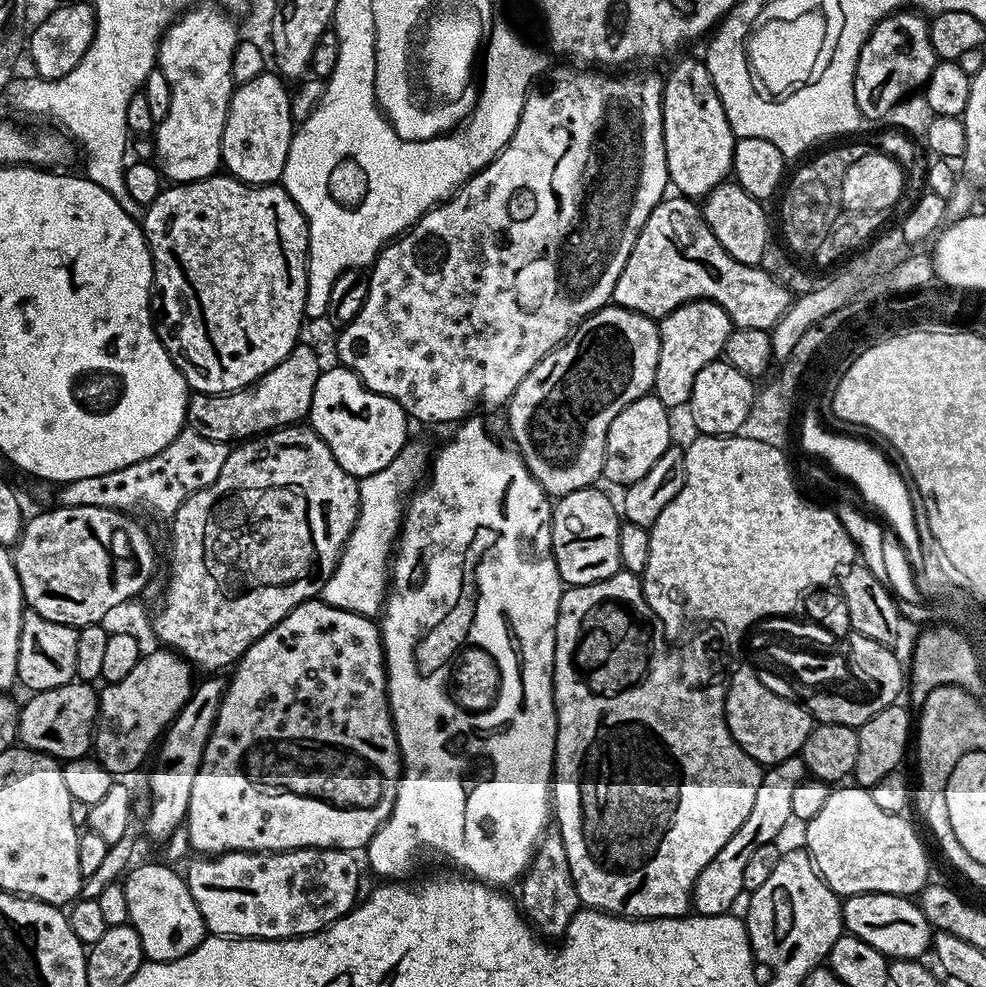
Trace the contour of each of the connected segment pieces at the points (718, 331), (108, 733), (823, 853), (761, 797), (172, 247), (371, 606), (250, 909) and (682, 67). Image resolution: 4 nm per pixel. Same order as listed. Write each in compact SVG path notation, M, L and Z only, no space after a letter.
M692 300L662 317L658 327L660 349L654 395L670 409L687 404L694 390L694 378L698 378L702 366L710 366L710 362L721 359L726 338L730 338L734 325L722 306L709 300Z
M159 650L141 655L138 666L122 678L122 682L101 687L98 692L100 715L94 733L94 756L106 770L114 774L132 772L153 751L154 745L163 737L173 718L180 713L182 706L190 698L194 687L194 669L182 656L171 650Z
M840 786L837 790L829 791L826 798L826 806L822 806L822 810L818 810L818 814L814 814L814 818L807 821L803 825L804 828L804 841L802 841L803 847L806 849L809 856L812 858L813 864L815 864L817 870L820 871L820 876L830 886L830 890L834 890L836 895L841 898L847 898L850 896L857 896L858 894L866 894L867 892L881 892L882 894L894 894L895 896L906 896L909 898L915 897L919 894L924 885L929 883L930 876L928 876L928 856L924 853L924 844L920 841L918 833L912 829L912 824L903 815L892 816L886 810L881 810L874 802L871 791L867 788L859 786L851 786L852 788L844 788L848 786Z
M799 755L771 765L761 775L758 794L754 794L754 807L750 809L746 822L734 834L734 838L730 838L730 842L726 842L726 846L718 850L716 857L708 863L706 870L702 870L702 874L698 874L694 882L691 907L699 915L723 916L735 909L732 907L735 906L736 899L745 895L742 877L750 857L754 850L758 850L758 846L766 846L781 839L780 831L792 820L794 786L798 786L805 778L804 761Z
M217 174L208 176L205 180L195 180L192 184L173 183L168 187L158 194L153 204L147 205L142 221L144 239L148 241L148 249L152 255L150 307L154 317L156 337L170 354L177 370L184 375L184 380L193 393L236 392L240 388L247 388L249 384L256 383L271 368L278 366L278 362L289 356L301 339L300 323L305 323L306 320L304 303L308 285L308 221L304 219L300 207L292 201L291 194L279 183L244 184L234 176Z
M409 442L386 470L378 470L378 474L360 480L360 513L350 538L344 544L334 574L330 574L324 587L322 599L325 604L369 618L381 615L390 587L390 561L400 535L402 509L409 493L423 481L420 480L423 476L425 479L429 464L430 452L420 444Z
M295 848L289 852L228 852L224 856L214 856L211 858L196 858L196 861L189 866L188 872L186 871L186 879L188 881L188 889L194 898L194 902L198 906L198 910L204 919L204 927L213 936L227 936L238 940L295 940L298 936L312 936L316 932L322 932L325 928L329 928L335 920L343 918L347 912L351 912L354 905L357 903L358 895L356 891L360 888L360 868L356 865L355 855L352 852L343 852L341 848Z
M681 55L676 65L669 70L664 80L664 105L662 122L664 123L664 149L666 166L671 187L685 198L703 198L719 184L729 179L734 158L734 146L737 136L732 133L726 110L714 90L714 82L708 73L708 65L703 59L695 60L692 56Z

